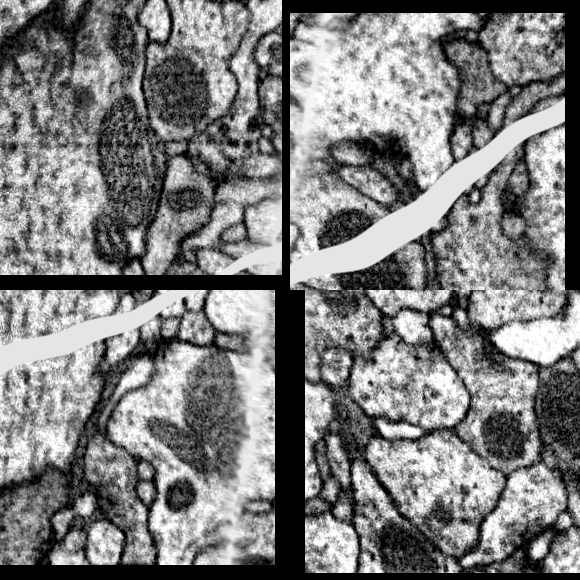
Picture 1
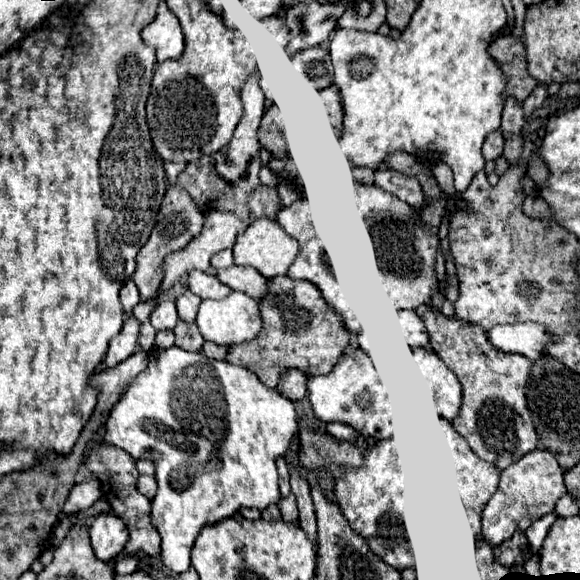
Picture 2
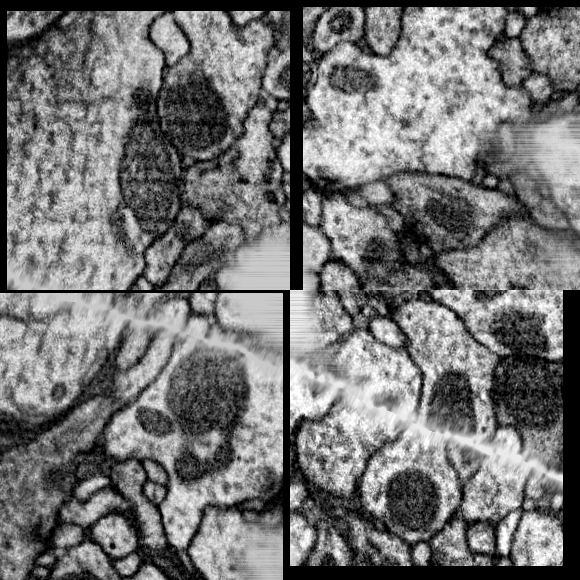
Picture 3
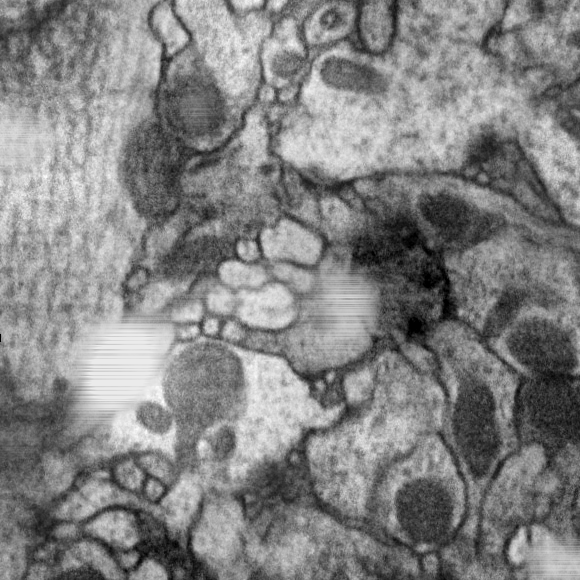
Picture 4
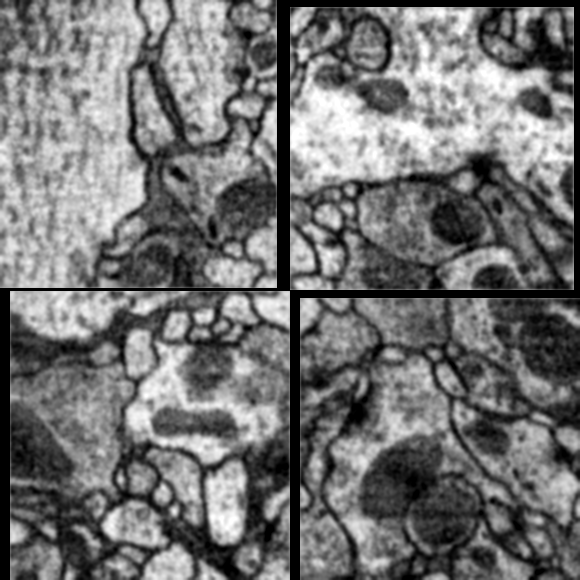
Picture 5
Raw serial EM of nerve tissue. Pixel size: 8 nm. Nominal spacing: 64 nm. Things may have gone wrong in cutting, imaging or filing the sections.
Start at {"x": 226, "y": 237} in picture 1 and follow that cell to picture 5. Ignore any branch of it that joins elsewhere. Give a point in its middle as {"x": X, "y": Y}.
{"x": 234, "y": 249}

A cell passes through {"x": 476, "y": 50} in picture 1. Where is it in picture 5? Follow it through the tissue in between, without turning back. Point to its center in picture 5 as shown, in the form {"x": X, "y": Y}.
{"x": 501, "y": 48}

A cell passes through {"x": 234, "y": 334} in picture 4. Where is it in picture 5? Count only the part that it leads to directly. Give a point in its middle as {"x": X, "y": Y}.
{"x": 236, "y": 334}

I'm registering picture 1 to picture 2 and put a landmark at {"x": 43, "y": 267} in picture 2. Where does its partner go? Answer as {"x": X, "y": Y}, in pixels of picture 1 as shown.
{"x": 36, "y": 240}

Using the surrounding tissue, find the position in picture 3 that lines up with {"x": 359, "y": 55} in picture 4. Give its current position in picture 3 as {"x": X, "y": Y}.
{"x": 366, "y": 59}

